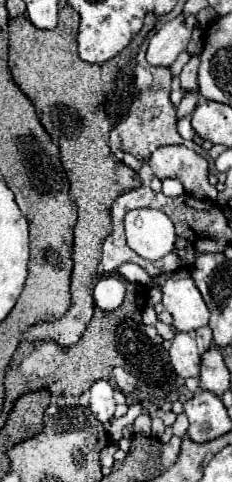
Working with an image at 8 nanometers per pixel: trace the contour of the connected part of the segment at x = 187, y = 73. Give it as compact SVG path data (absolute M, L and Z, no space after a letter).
M192 55L180 73L180 85L186 91L196 91L198 87L198 65L200 65L200 55Z

